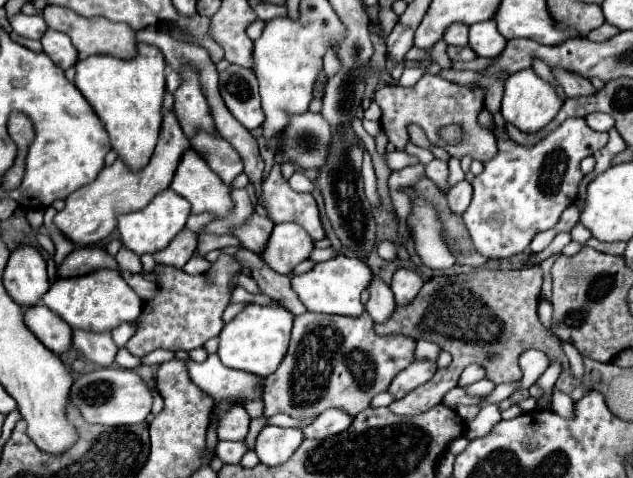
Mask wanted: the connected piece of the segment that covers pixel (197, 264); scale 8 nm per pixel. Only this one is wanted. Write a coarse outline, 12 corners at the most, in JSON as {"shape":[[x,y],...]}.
{"shape":[[192,257],[184,271],[190,275],[204,273],[210,263],[202,257]]}

